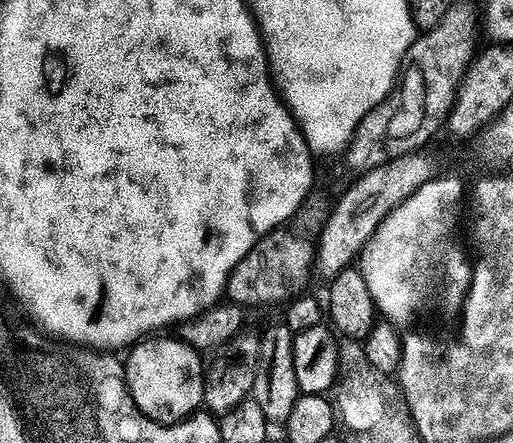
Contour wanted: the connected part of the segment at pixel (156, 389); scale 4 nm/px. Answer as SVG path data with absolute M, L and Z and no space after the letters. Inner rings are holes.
M147 338L130 349L131 357L127 360L127 376L125 387L131 394L131 401L149 420L157 424L179 424L182 420L190 420L204 407L203 379L205 360L196 349L179 340L159 340L163 338Z

